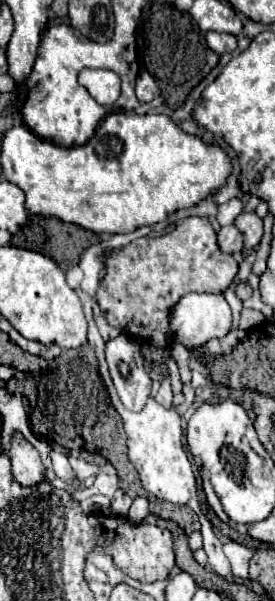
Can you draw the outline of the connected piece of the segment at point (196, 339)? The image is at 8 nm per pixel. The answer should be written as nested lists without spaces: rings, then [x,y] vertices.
[[[196,292],[186,294],[172,308],[170,316],[170,328],[176,330],[174,336],[180,338],[180,344],[184,344],[188,350],[200,348],[214,338],[224,338],[230,332],[230,326],[232,326],[232,314],[222,294],[196,294]]]

